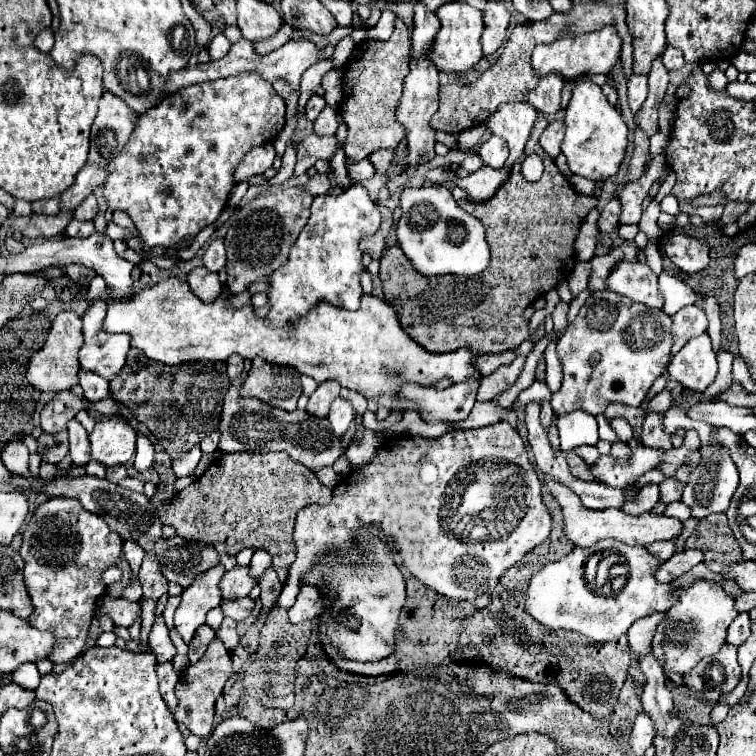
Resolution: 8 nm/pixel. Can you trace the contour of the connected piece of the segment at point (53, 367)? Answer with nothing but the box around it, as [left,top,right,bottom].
[26,310,84,392]

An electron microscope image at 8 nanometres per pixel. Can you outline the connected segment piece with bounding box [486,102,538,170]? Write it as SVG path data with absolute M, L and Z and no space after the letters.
M520 102L520 104L502 104L486 120L486 126L490 126L490 132L502 136L508 142L510 156L504 164L506 170L510 170L512 164L522 156L528 136L532 132L532 126L536 122L536 116L538 112L530 104Z

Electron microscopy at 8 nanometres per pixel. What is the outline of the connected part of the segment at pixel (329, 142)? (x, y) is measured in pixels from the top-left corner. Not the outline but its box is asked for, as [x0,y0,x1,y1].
[294,134,342,174]

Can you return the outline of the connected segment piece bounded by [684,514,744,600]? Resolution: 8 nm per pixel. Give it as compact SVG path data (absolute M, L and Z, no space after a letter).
M712 514L698 520L698 526L686 538L684 548L700 548L704 552L704 564L712 572L724 576L724 584L722 584L724 592L732 600L738 598L740 594L738 584L734 580L728 580L726 572L730 572L734 564L744 562L744 556L742 556L740 544L732 536L726 514Z

